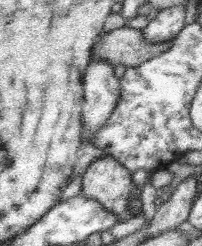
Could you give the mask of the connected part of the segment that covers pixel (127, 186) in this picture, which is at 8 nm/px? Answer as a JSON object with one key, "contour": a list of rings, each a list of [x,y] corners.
{"contour":[[[110,155],[91,162],[83,173],[81,182],[80,193],[95,199],[106,211],[114,213],[121,226],[137,215],[136,212],[130,212],[128,201],[130,197],[140,197],[140,186],[132,180],[130,170]]]}

